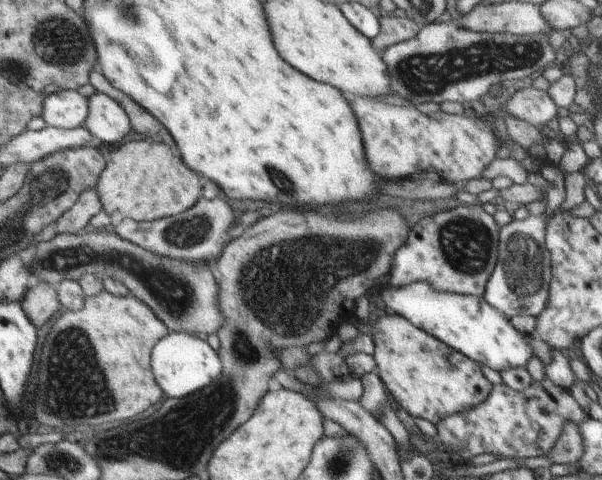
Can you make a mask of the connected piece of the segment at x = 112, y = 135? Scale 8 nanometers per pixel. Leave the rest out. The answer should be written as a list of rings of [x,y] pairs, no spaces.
[[[94,92],[87,97],[87,118],[83,127],[104,143],[118,143],[131,130],[131,123],[124,108],[109,95]]]

